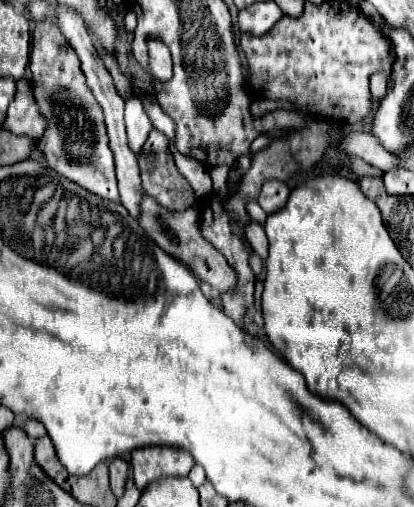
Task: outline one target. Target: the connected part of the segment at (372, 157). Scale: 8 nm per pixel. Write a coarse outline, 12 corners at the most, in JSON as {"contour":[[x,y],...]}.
{"contour":[[350,133],[342,149],[388,171],[398,157],[370,133]]}

